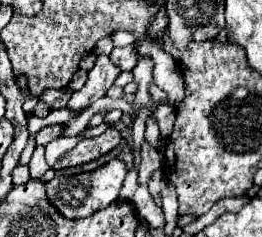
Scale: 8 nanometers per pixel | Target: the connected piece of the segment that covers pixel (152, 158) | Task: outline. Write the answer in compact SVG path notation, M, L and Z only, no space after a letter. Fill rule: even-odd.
M144 145L142 147L142 163L140 163L140 185L148 185L148 181L152 179L152 173L156 169L162 167L162 153L154 153L152 147Z

